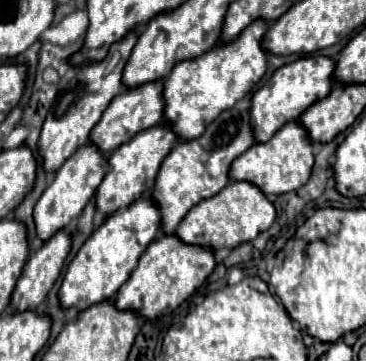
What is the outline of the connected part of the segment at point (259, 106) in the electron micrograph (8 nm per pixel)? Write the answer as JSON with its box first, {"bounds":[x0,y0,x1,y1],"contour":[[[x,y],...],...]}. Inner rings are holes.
{"bounds":[251,55,335,141],"contour":[[[313,55],[313,57],[301,57],[293,63],[287,63],[279,67],[273,77],[253,95],[251,101],[251,123],[255,141],[267,141],[279,131],[285,123],[297,121],[307,107],[317,103],[319,99],[327,97],[335,85],[335,61],[325,55]]]}

